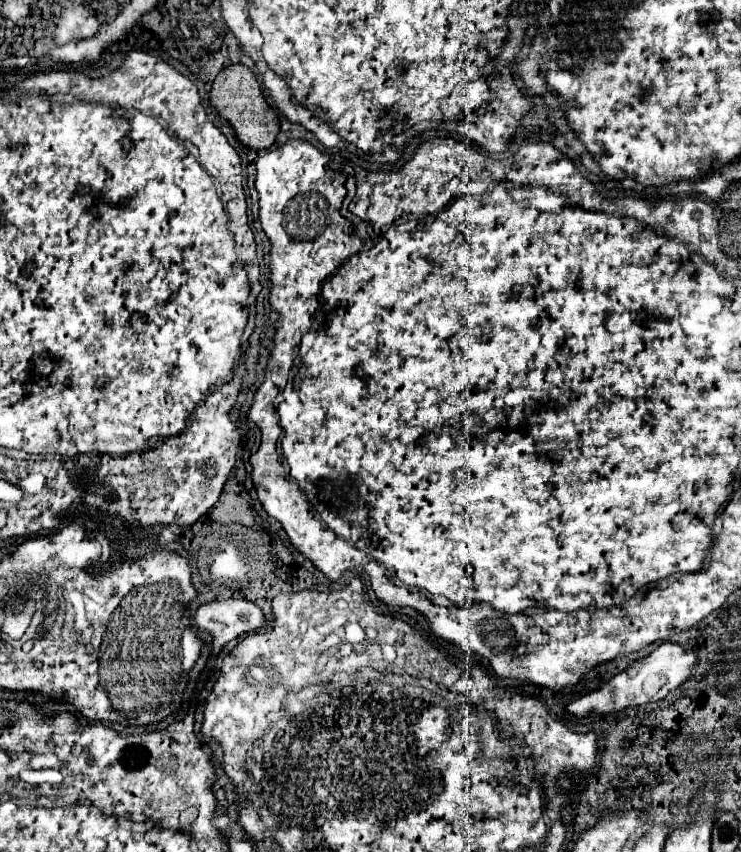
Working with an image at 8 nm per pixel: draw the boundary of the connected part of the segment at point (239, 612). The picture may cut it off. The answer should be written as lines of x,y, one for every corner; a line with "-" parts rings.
229,599
201,605
195,613
195,625
213,633
213,651
219,653
239,635
267,627
267,619
255,603
245,599

